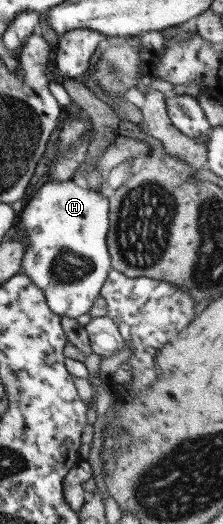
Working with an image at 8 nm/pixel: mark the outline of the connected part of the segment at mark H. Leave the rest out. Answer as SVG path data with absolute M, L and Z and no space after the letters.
M49 179L21 209L20 220L20 228L27 236L27 243L23 246L19 272L41 290L49 311L56 316L75 319L86 314L100 294L100 288L112 269L106 246L108 196L91 191L78 181Z

